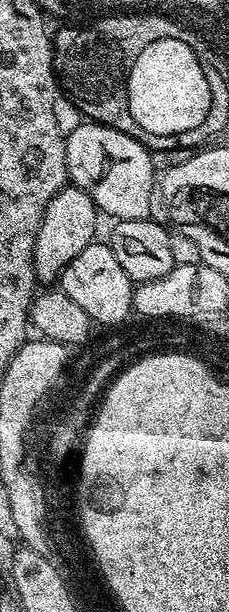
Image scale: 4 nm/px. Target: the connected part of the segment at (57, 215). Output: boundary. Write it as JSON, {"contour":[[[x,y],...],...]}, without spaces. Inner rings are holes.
{"contour":[[[67,185],[62,188],[52,201],[48,201],[48,209],[44,209],[44,217],[40,225],[40,233],[36,233],[36,249],[34,250],[34,272],[39,284],[50,283],[61,276],[62,270],[72,261],[72,257],[80,254],[80,249],[88,249],[88,245],[95,242],[98,231],[100,212],[95,207],[92,197],[84,193],[79,187]]]}

